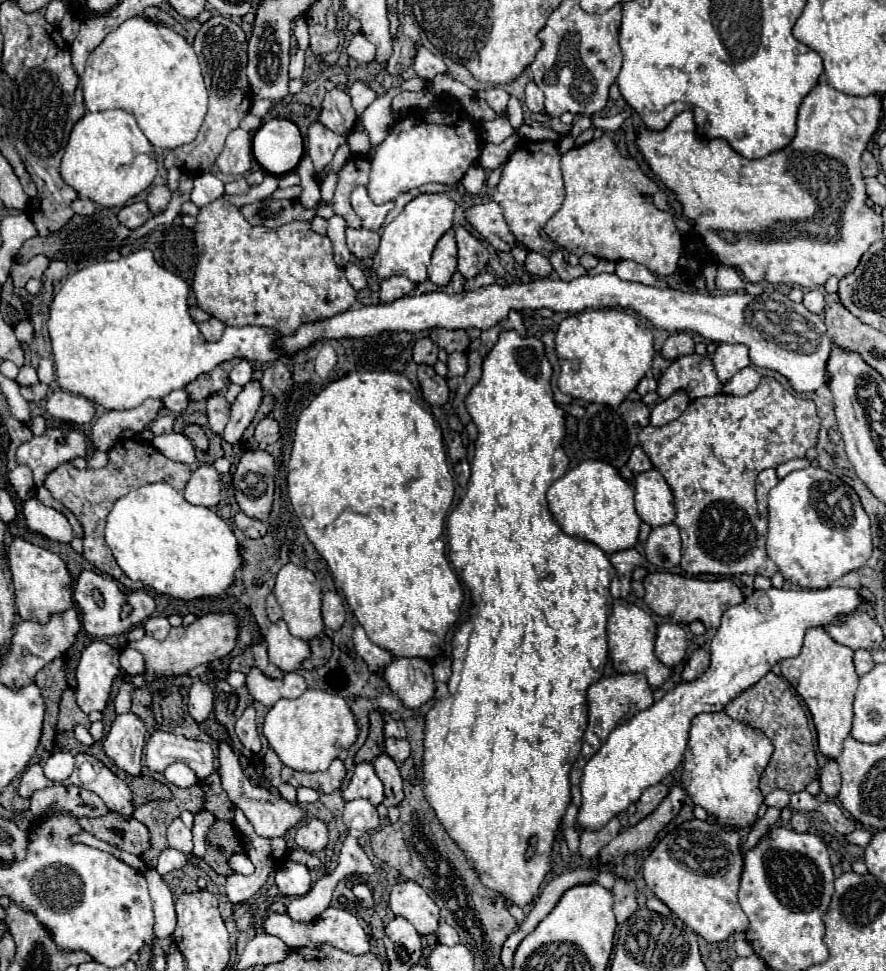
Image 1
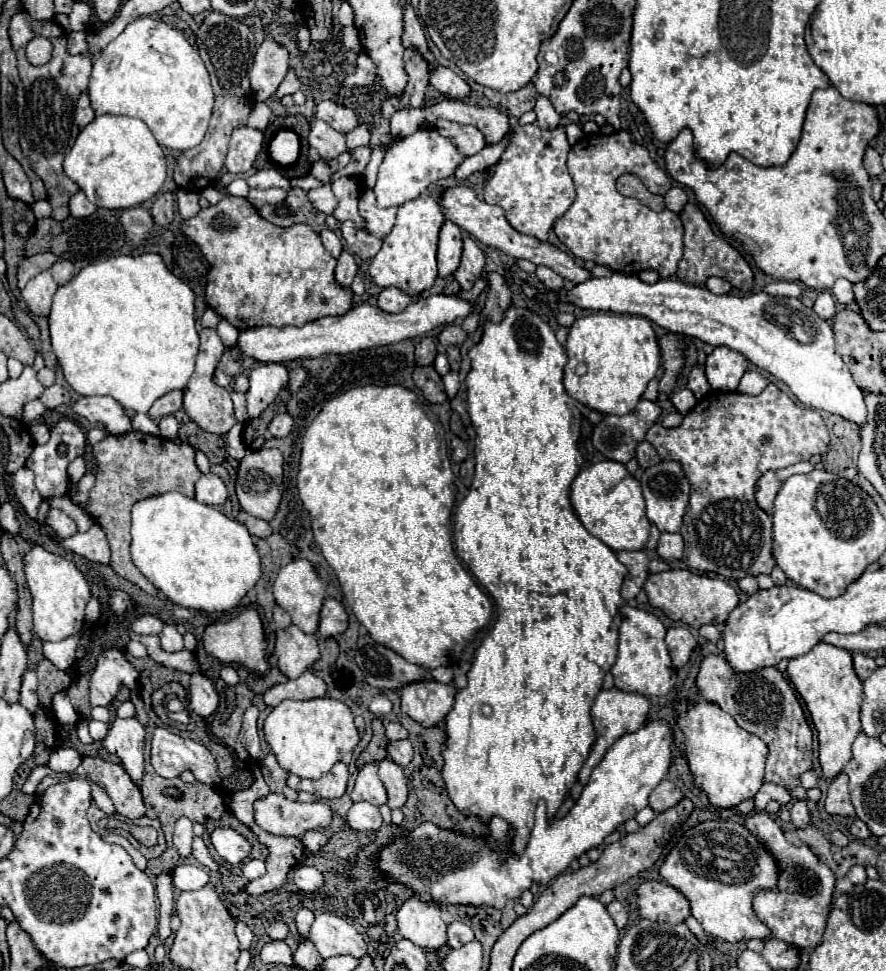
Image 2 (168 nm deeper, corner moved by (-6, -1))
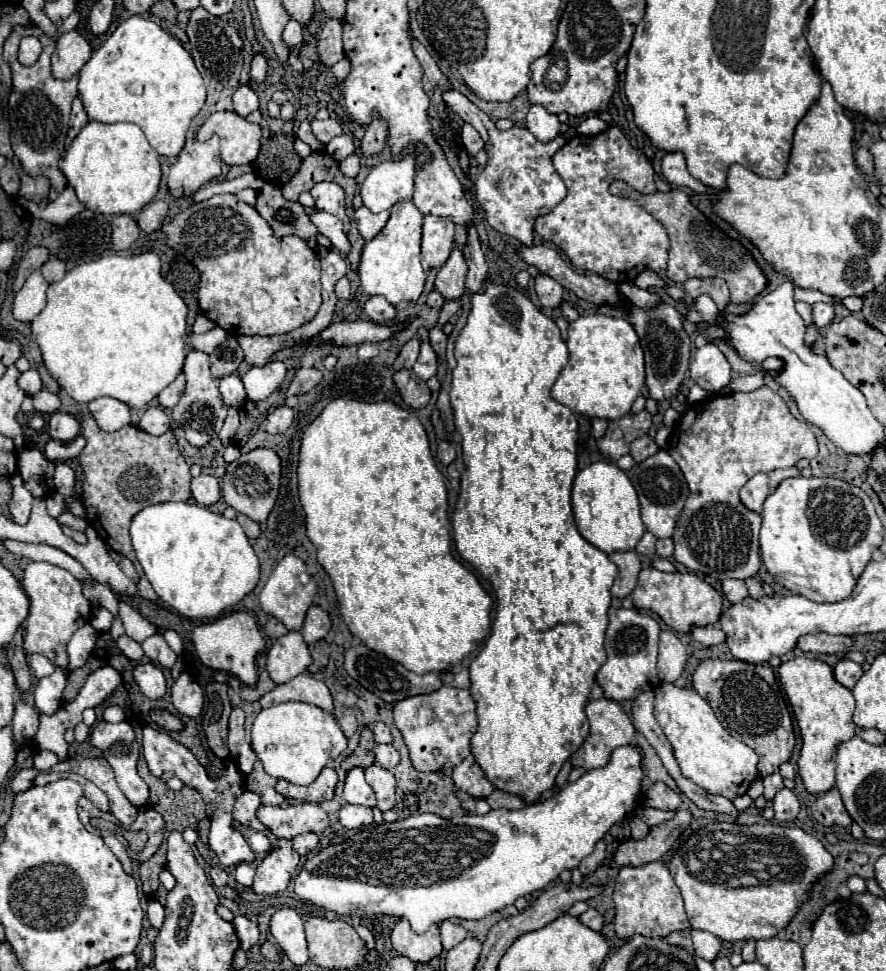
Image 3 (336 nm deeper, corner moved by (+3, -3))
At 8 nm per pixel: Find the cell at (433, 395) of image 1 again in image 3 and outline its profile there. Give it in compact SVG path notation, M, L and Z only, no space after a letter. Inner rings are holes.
M402 369L394 375L394 383L402 395L402 399L406 401L408 407L420 409L426 407L430 401L430 389L426 385L426 381L422 381L412 369Z

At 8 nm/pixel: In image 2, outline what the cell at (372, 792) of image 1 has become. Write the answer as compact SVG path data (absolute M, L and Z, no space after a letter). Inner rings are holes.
M367 763L357 779L355 779L355 787L351 793L353 801L367 801L375 807L381 807L387 801L387 791L377 775L377 765L375 763Z

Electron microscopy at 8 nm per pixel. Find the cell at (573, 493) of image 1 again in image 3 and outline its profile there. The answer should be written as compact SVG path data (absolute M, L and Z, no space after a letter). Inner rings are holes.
M596 461L576 475L572 485L572 511L580 535L604 553L632 551L646 531L640 519L638 495L628 475L616 463Z

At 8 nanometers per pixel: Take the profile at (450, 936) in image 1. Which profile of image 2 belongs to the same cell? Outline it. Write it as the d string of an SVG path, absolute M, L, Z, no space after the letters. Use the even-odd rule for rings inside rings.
M455 921L455 923L451 923L451 925L447 927L447 937L449 937L447 945L449 945L451 949L457 949L457 947L473 941L473 929L471 929L469 925L465 925L465 923Z

